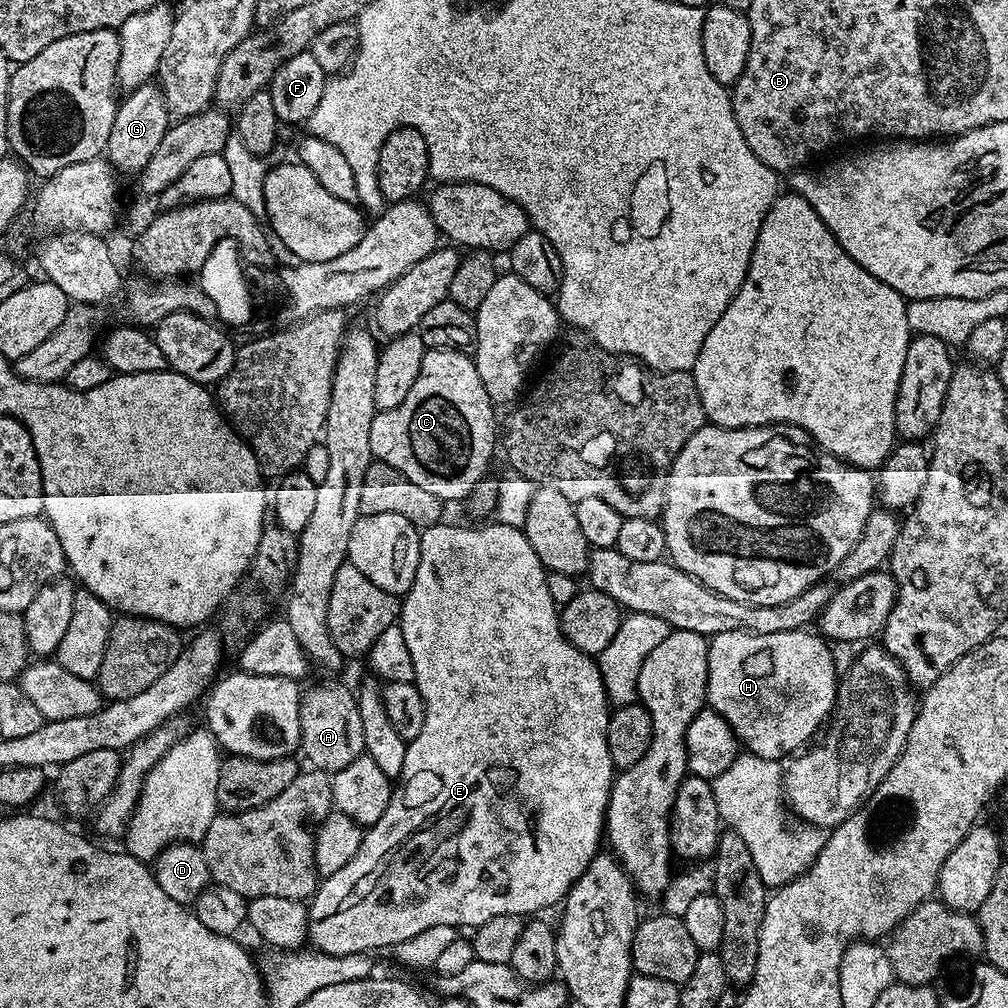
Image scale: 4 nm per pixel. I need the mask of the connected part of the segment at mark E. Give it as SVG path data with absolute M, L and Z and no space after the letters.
M441 522L420 532L420 561L418 562L418 570L414 574L412 589L404 593L402 597L398 617L400 629L406 638L406 646L410 649L410 658L414 658L414 674L416 675L414 683L416 689L420 691L422 702L426 706L426 718L421 723L418 738L408 741L406 762L402 766L402 774L398 777L399 783L392 789L390 806L386 806L386 814L382 814L382 818L378 818L378 822L374 822L365 831L358 854L354 854L354 858L350 858L350 862L346 862L346 866L342 866L342 870L338 870L338 874L330 874L319 881L316 895L312 897L307 905L307 939L310 941L310 944L312 940L313 945L311 944L311 947L315 951L323 952L326 956L346 956L355 952L371 953L373 951L372 948L388 948L388 950L392 950L395 949L397 944L406 942L406 938L414 938L414 934L422 934L422 930L430 930L430 926L450 926L457 930L463 930L463 928L475 930L482 922L486 922L498 914L514 914L515 916L527 917L529 914L543 913L540 912L543 908L548 908L551 904L559 905L563 901L564 897L572 889L572 883L584 873L586 866L601 851L600 840L602 844L602 837L606 832L608 795L612 793L614 769L612 759L610 758L610 746L606 746L606 730L608 729L610 705L608 703L608 695L604 689L604 683L602 682L599 663L593 657L586 655L582 650L575 648L562 634L558 605L554 602L554 598L550 598L548 572L542 561L538 558L538 554L534 554L534 546L530 546L523 527L514 524L491 522L492 524L480 524L477 528L463 528L460 524L448 523Z

